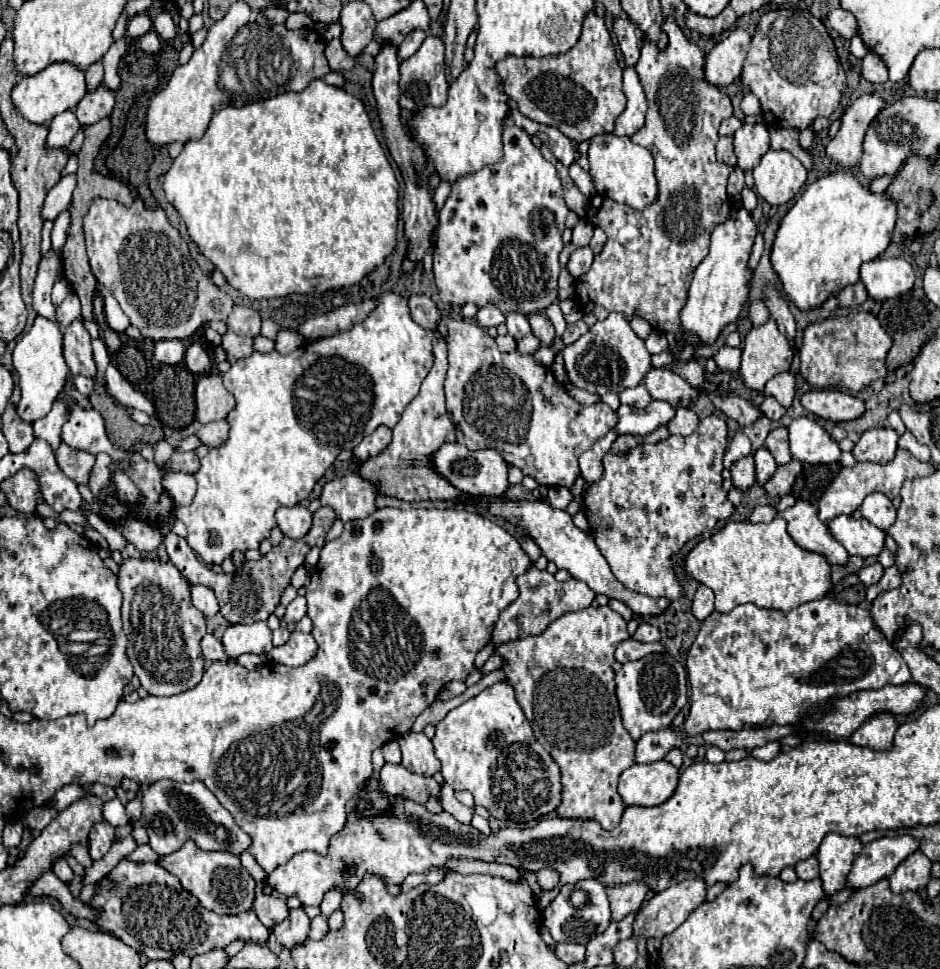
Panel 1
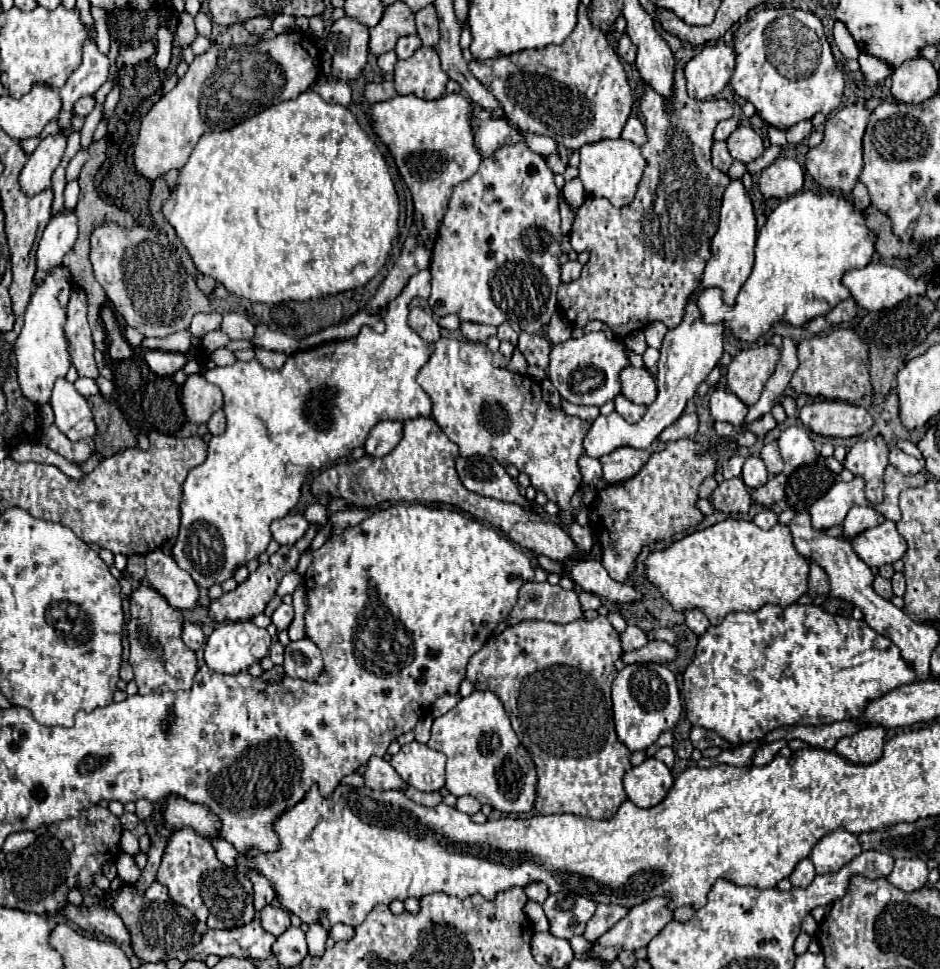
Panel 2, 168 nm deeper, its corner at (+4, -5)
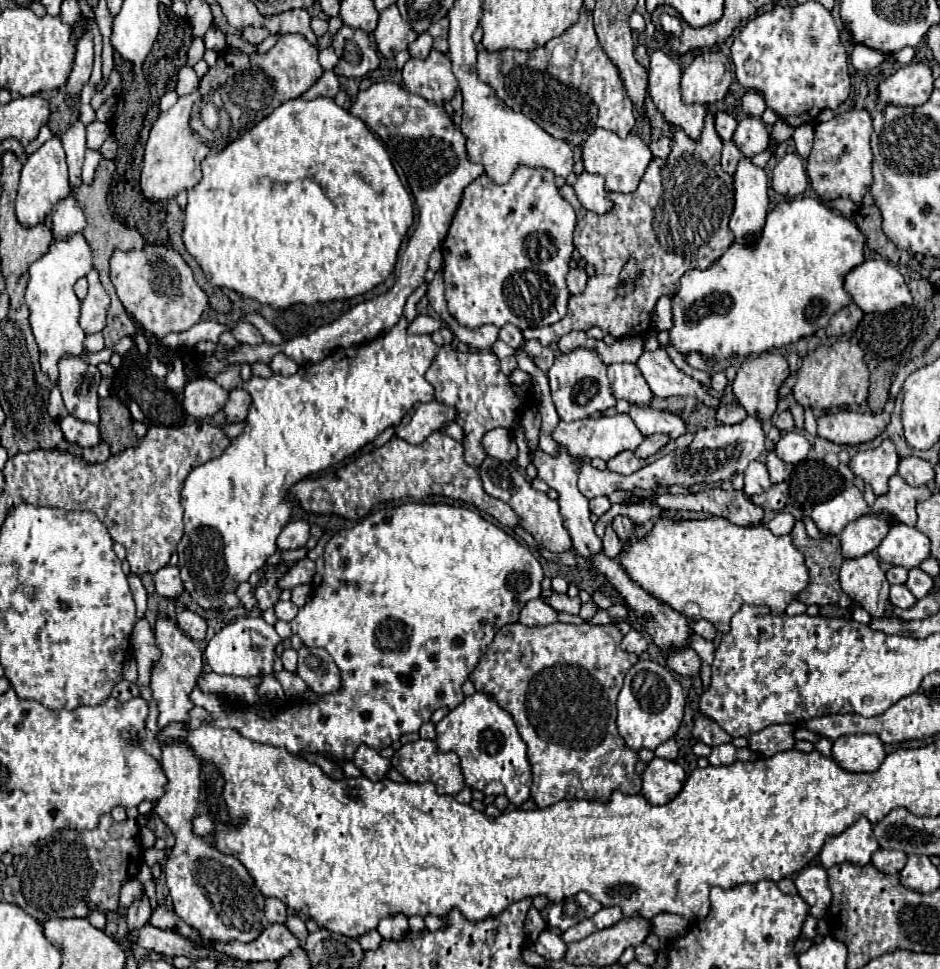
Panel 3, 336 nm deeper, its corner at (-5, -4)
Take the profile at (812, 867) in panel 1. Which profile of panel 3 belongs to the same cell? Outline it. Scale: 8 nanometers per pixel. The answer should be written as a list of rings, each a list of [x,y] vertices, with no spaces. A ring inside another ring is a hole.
[[[822,865],[804,867],[794,877],[794,883],[798,887],[798,895],[810,905],[810,915],[824,919],[830,907],[830,899],[832,899],[832,893],[828,889],[826,869]]]

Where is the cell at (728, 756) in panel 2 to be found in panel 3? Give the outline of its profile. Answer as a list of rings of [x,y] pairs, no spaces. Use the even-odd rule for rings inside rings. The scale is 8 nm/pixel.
[[[780,723],[780,725],[768,725],[762,731],[756,731],[748,739],[748,747],[764,757],[772,757],[780,751],[790,751],[794,747],[794,725]]]

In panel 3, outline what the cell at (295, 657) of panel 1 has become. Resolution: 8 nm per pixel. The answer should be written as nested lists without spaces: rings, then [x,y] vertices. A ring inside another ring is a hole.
[[[302,647],[298,651],[298,671],[306,685],[318,695],[336,693],[340,689],[340,669],[326,649]]]

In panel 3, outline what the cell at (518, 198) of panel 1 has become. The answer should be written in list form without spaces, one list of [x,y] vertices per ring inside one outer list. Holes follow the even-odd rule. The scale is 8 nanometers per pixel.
[[[522,165],[504,185],[496,185],[486,175],[472,181],[464,189],[450,231],[442,243],[446,303],[450,315],[462,327],[470,329],[482,325],[504,327],[506,323],[512,323],[518,329],[528,329],[546,327],[560,321],[566,315],[566,303],[570,297],[566,273],[574,251],[574,227],[574,209],[560,197],[558,187],[554,185],[554,173],[548,169],[532,169]]]

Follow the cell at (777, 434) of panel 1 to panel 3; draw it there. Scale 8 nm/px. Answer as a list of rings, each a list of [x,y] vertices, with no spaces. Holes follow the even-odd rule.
[[[774,451],[768,453],[766,457],[766,467],[768,467],[768,473],[770,473],[770,481],[772,483],[782,483],[782,481],[788,481],[788,477],[792,475],[792,465],[790,463],[784,463],[782,459],[778,459],[778,455]]]

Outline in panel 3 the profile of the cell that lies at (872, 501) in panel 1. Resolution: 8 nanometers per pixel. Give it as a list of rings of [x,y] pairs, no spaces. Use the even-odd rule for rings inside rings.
[[[862,515],[850,525],[840,535],[840,547],[842,555],[846,559],[858,559],[866,553],[872,553],[880,543],[882,537],[886,537],[890,525],[876,515]]]

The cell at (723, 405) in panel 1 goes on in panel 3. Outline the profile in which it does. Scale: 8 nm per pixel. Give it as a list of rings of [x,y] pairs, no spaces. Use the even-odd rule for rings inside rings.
[[[782,411],[782,413],[774,419],[774,425],[776,425],[780,431],[792,431],[792,429],[794,429],[792,413],[790,413],[790,411]]]

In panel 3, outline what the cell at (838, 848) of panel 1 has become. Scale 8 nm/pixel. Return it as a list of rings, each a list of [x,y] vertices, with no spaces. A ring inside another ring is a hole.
[[[860,817],[852,827],[848,827],[844,833],[836,835],[836,837],[830,837],[820,853],[820,863],[828,869],[832,865],[838,865],[842,861],[850,861],[852,865],[868,865],[870,863],[870,857],[872,853],[878,849],[878,841],[874,837],[874,831],[872,831],[872,823],[866,819],[866,817]]]

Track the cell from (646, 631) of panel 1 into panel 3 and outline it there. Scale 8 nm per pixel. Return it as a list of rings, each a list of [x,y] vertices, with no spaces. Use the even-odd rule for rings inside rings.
[[[632,629],[630,633],[626,633],[624,639],[622,639],[622,649],[628,651],[628,653],[636,653],[636,655],[640,655],[642,651],[646,651],[646,647],[648,647],[646,639],[644,639],[638,631],[634,631],[634,629]]]

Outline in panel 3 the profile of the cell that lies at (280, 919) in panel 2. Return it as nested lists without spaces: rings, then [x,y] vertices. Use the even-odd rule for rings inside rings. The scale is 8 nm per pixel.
[[[290,915],[286,927],[288,927],[300,941],[306,941],[306,937],[308,937],[308,929],[306,929],[306,923],[304,923],[302,919],[298,919],[296,915]]]

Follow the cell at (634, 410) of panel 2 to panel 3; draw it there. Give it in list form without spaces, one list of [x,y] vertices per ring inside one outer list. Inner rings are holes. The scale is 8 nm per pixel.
[[[632,405],[630,413],[628,413],[634,421],[634,425],[644,433],[644,435],[652,435],[652,433],[664,433],[670,439],[676,439],[680,435],[684,435],[686,423],[680,415],[670,413],[670,411],[654,411],[650,407],[638,407]]]

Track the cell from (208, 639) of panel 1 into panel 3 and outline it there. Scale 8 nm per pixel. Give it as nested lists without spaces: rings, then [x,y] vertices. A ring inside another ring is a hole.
[[[188,609],[180,611],[176,615],[176,623],[192,639],[204,639],[206,637],[206,621],[194,611],[188,611]]]

